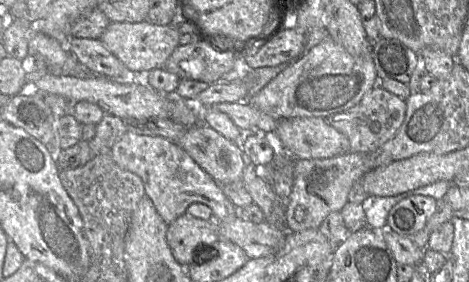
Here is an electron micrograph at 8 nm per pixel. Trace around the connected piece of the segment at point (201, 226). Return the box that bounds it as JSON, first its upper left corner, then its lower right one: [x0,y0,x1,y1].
[166,213,220,266]

